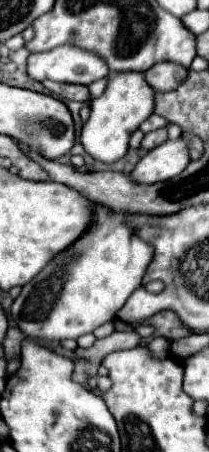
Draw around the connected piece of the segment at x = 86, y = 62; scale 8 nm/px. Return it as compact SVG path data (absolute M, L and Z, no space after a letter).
M62 46L54 52L30 54L28 56L28 76L42 82L66 82L66 84L92 84L108 74L106 62L94 52L84 52L80 48Z

